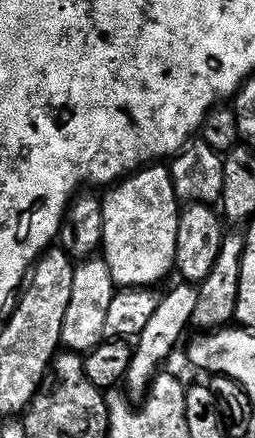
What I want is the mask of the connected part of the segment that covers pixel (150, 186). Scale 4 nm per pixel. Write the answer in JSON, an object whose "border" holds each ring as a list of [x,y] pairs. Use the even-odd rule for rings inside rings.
{"border":[[[148,165],[112,186],[103,199],[105,233],[103,234],[102,254],[109,265],[111,280],[119,289],[151,289],[167,274],[172,274],[177,253],[177,225],[181,214],[179,198],[175,196],[170,170],[163,165]]]}

